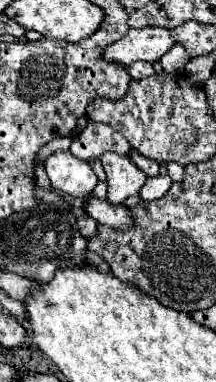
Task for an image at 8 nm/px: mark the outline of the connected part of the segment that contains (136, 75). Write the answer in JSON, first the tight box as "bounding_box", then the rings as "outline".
{"bounding_box":[126,62,154,80],"outline":[[[134,62],[134,64],[130,64],[126,70],[128,70],[128,76],[132,76],[134,80],[148,78],[150,74],[154,74],[154,68],[152,68],[150,62]]]}

